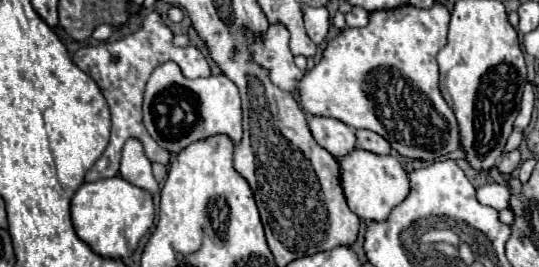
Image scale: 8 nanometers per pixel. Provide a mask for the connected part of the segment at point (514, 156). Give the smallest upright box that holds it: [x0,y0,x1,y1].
[497,150,521,176]

